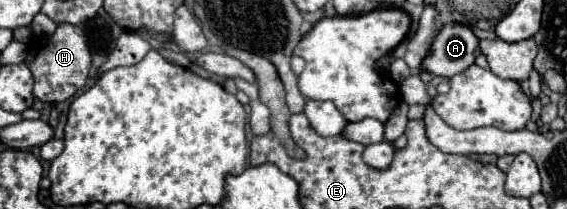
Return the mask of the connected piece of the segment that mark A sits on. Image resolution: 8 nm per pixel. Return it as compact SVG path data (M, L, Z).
M447 23L435 37L431 53L423 61L423 69L431 71L433 75L453 77L473 65L479 53L479 39L471 27Z

